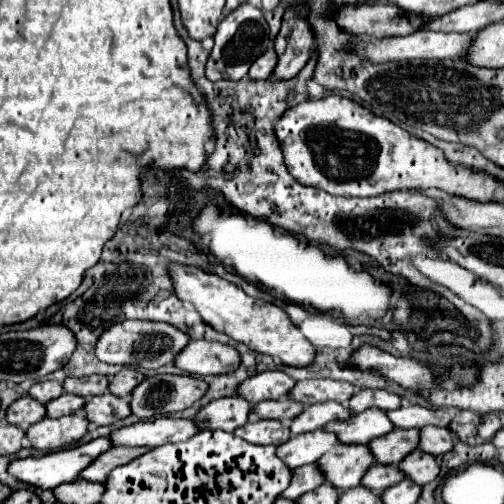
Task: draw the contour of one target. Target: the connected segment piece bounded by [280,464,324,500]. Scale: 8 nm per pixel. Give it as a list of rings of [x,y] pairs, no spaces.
[[[316,464],[300,466],[300,468],[292,470],[290,486],[280,496],[282,498],[288,498],[288,500],[298,500],[304,492],[316,490],[322,482],[324,482],[324,478],[322,478],[322,474],[320,474],[320,470],[318,470]]]

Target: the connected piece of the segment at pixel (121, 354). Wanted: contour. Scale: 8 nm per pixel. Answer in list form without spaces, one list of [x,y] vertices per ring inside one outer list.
[[[124,320],[112,324],[100,334],[96,342],[96,358],[106,364],[120,364],[132,368],[146,368],[154,370],[166,366],[174,360],[174,356],[190,342],[190,338],[166,322],[148,322],[148,320]]]

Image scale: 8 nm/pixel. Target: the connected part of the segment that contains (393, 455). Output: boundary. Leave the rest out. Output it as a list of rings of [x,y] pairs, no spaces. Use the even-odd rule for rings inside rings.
[[[392,430],[376,440],[370,440],[366,446],[374,456],[376,464],[398,466],[400,460],[412,452],[418,444],[418,430]]]

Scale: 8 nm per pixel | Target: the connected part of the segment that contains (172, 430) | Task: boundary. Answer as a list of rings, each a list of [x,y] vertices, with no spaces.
[[[160,416],[154,420],[146,422],[136,422],[132,426],[118,428],[110,432],[112,446],[162,446],[168,442],[182,442],[198,434],[198,426],[194,426],[192,420],[184,418],[170,418],[170,416]]]

